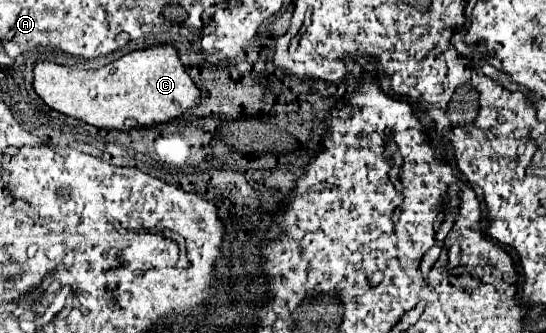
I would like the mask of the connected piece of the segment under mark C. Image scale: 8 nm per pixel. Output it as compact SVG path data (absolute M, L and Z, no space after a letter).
M157 45L157 47L147 47L141 51L133 51L105 67L99 69L69 69L63 65L57 65L53 61L37 61L35 69L35 93L55 111L77 117L89 125L101 127L101 129L129 129L133 127L133 121L137 127L147 127L153 123L165 123L175 117L179 117L183 111L195 107L199 103L201 91L197 85L191 81L185 65L181 63L177 49L173 45Z

